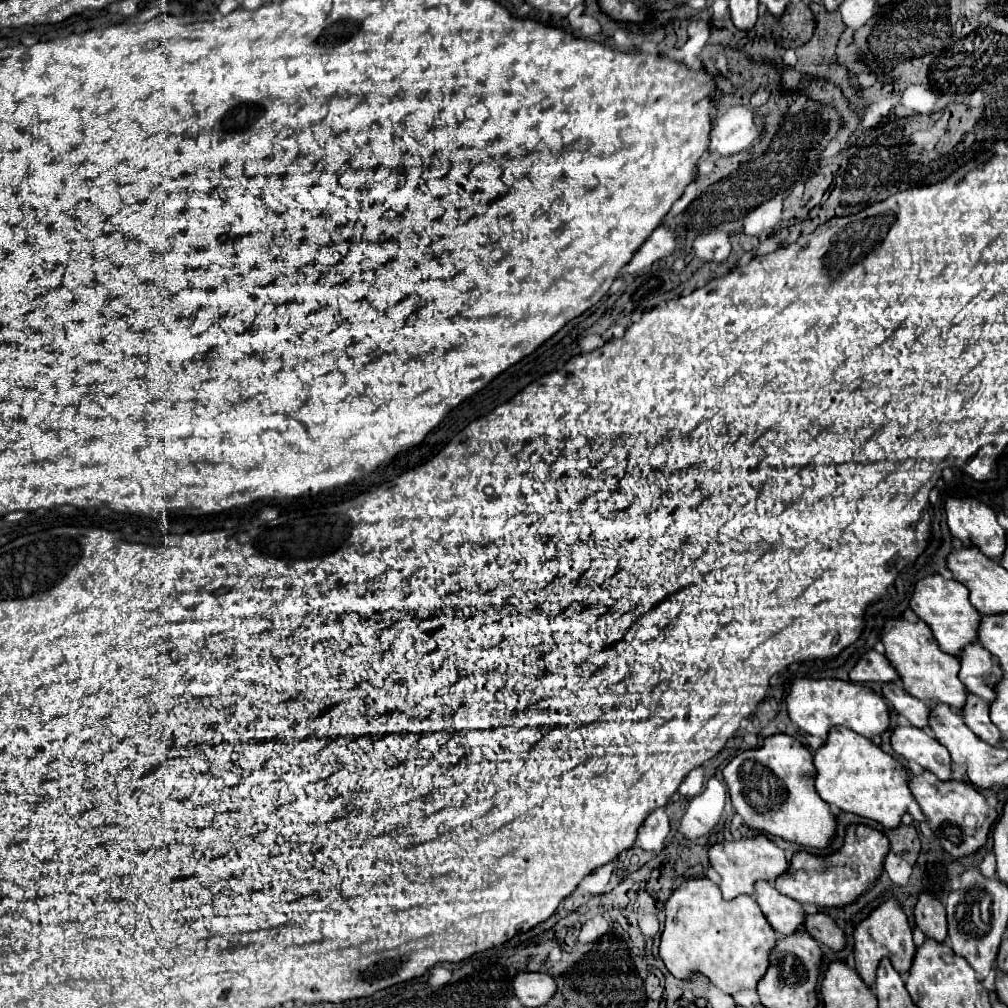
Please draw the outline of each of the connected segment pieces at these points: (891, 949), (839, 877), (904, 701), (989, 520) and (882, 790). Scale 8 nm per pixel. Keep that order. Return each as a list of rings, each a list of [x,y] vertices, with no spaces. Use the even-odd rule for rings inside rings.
[[[895,897],[887,899],[883,905],[873,909],[867,919],[857,923],[853,929],[853,939],[855,939],[855,949],[853,949],[855,951],[855,967],[867,985],[875,983],[875,969],[883,957],[889,957],[893,967],[899,973],[909,971],[911,959],[915,955],[915,943],[911,939],[911,927],[907,923],[907,915],[903,913],[901,903]]]
[[[847,825],[843,847],[827,857],[809,851],[797,851],[789,859],[789,869],[777,877],[775,889],[799,903],[815,903],[819,907],[843,907],[855,901],[873,885],[883,869],[883,859],[889,851],[887,837],[869,825]]]
[[[891,683],[883,685],[883,697],[891,703],[891,707],[909,719],[913,727],[927,727],[927,715],[929,715],[929,705],[923,701],[917,701],[913,695],[905,693],[901,687],[893,687]]]
[[[951,495],[945,503],[945,513],[947,513],[947,525],[951,529],[951,533],[961,539],[963,545],[977,545],[987,557],[991,559],[999,559],[1005,551],[1005,529],[997,523],[997,515],[993,513],[993,509],[975,499],[975,497],[955,497]]]
[[[829,729],[829,737],[813,755],[813,765],[817,771],[815,789],[823,801],[859,817],[873,819],[887,829],[893,829],[901,823],[901,815],[913,801],[899,761],[851,729]]]

